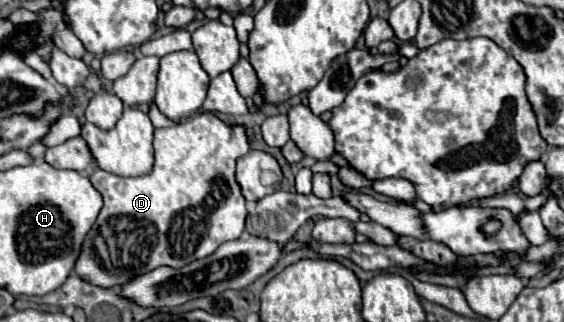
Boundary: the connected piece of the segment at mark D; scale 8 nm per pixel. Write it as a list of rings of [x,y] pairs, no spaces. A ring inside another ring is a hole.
[[[201,112],[185,122],[179,122],[171,128],[155,130],[155,162],[149,174],[137,178],[115,176],[95,168],[89,176],[93,186],[101,192],[105,206],[85,238],[85,246],[81,250],[81,258],[77,260],[75,272],[93,278],[85,278],[97,286],[119,286],[127,282],[131,276],[145,274],[155,270],[157,266],[173,266],[181,268],[197,258],[205,258],[217,250],[223,242],[237,240],[245,228],[245,200],[235,182],[235,162],[239,156],[249,152],[247,130],[241,124],[227,124],[213,112]]]

